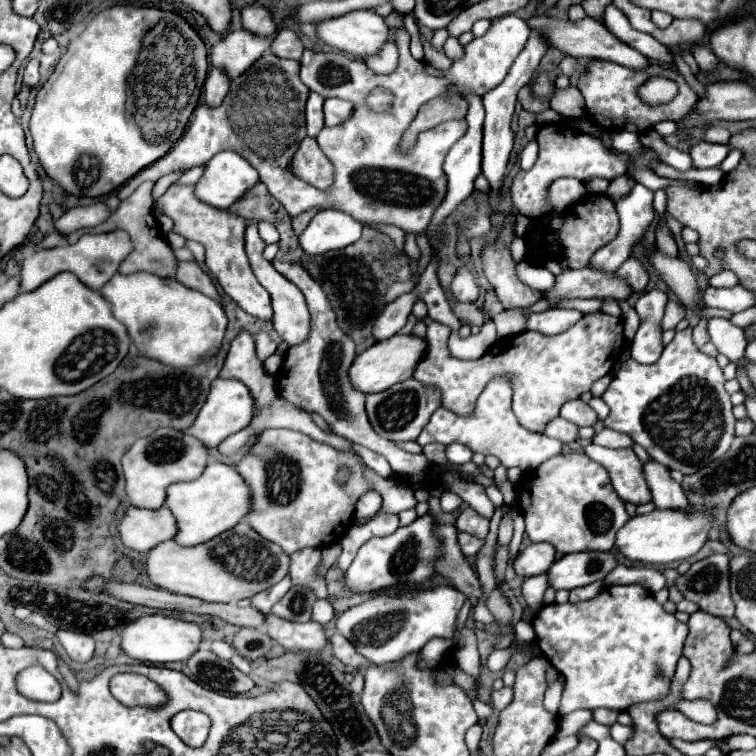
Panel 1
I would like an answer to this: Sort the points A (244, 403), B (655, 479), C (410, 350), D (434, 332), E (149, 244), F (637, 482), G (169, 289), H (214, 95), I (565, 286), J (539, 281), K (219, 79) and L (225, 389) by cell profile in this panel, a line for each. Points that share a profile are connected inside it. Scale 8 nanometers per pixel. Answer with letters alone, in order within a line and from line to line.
A L
B
C
D
E
F
G
H K
I
J

